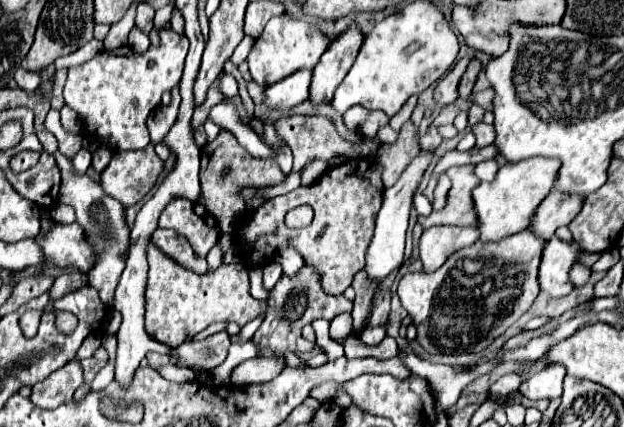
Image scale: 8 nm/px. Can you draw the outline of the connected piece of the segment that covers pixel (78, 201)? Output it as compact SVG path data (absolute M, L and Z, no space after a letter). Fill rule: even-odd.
M56 150L54 154L56 158L56 164L60 168L60 174L62 174L62 186L60 186L60 202L72 206L76 210L76 222L84 228L86 232L86 238L90 242L90 246L100 254L100 260L96 262L96 266L90 270L88 274L88 282L92 288L98 290L100 294L100 300L112 308L112 300L114 300L114 290L118 286L118 278L124 270L124 258L120 256L122 250L128 246L130 242L130 228L126 224L126 212L124 212L124 206L106 196L102 186L98 182L94 182L92 178L88 178L86 174L76 174L74 172L74 166L72 162L60 152Z

